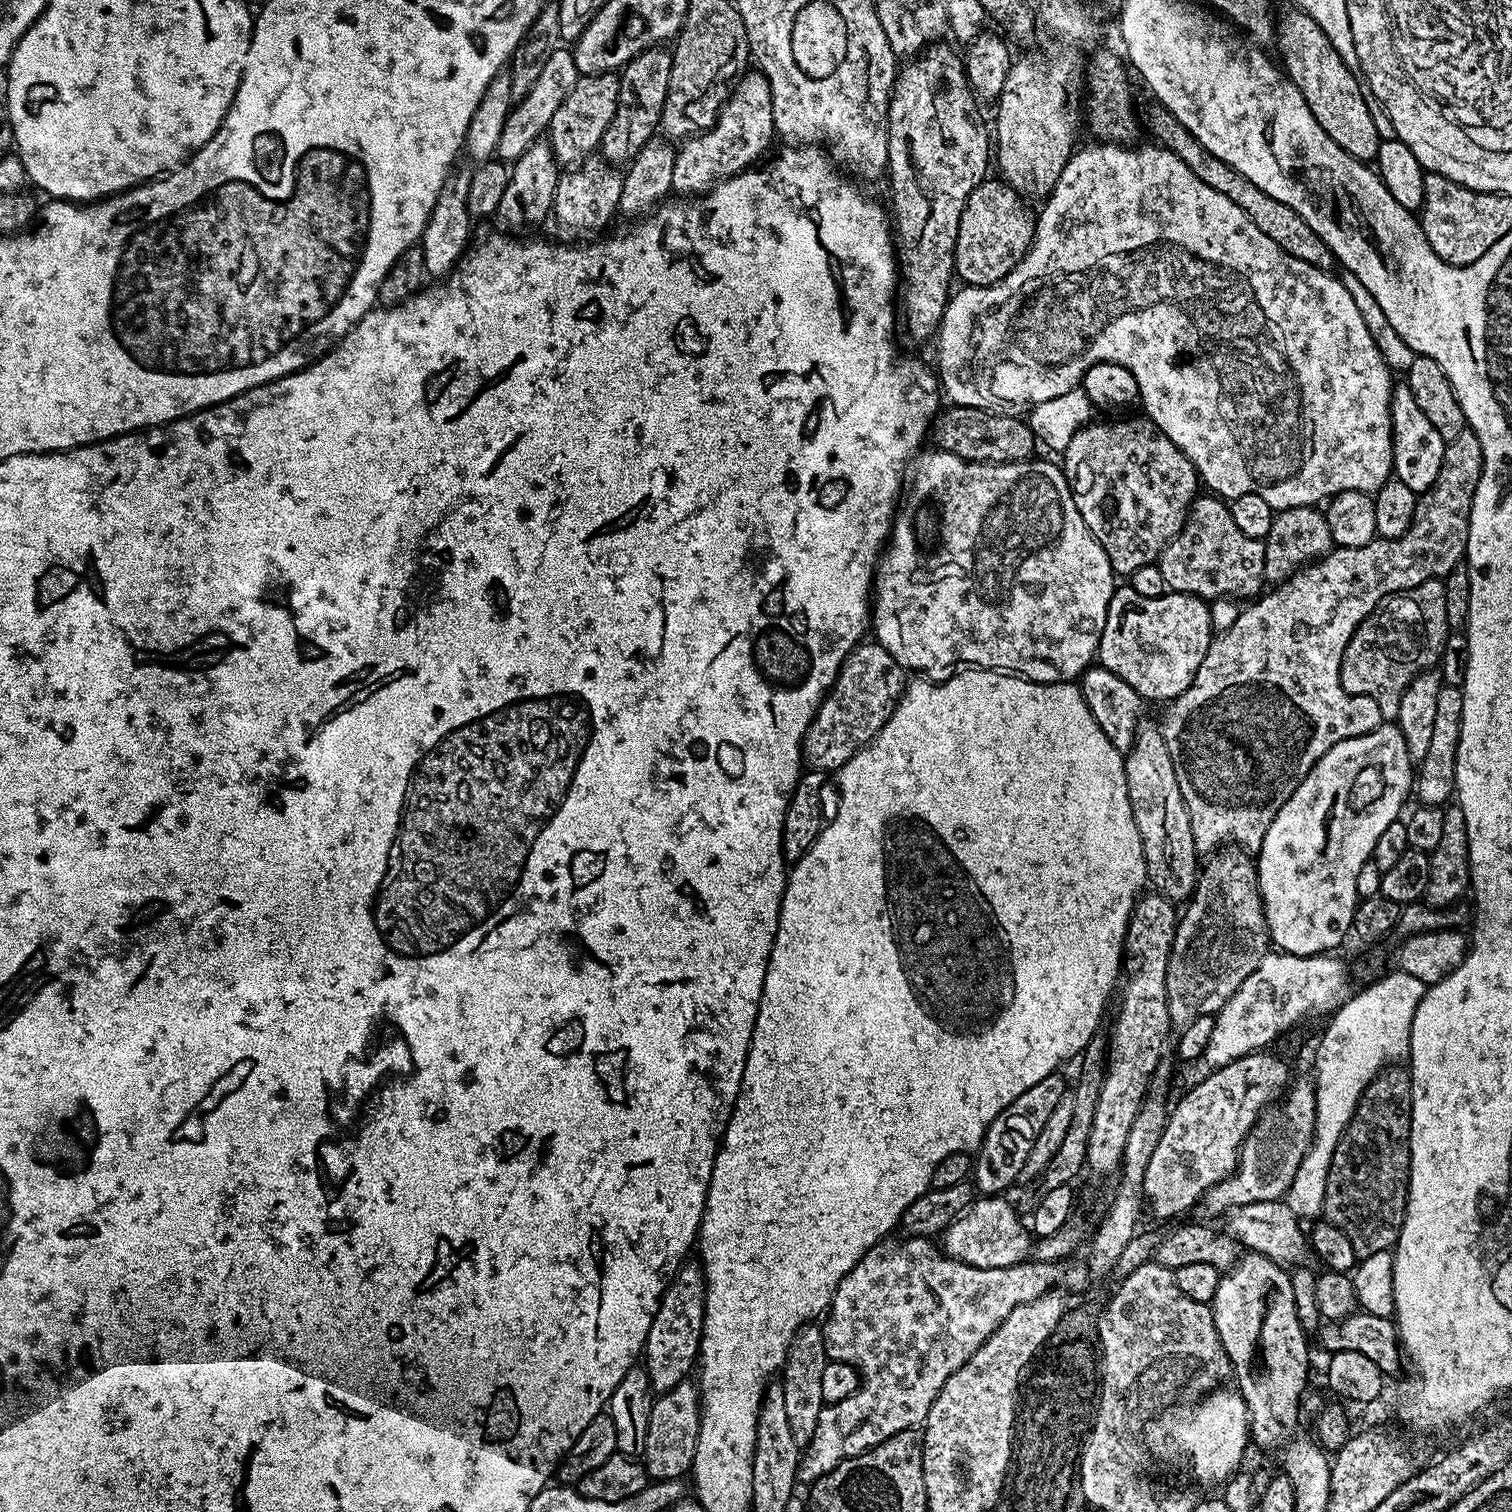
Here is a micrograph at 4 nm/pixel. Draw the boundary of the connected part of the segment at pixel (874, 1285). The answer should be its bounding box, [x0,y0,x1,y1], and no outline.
[798,1236,1061,1485]

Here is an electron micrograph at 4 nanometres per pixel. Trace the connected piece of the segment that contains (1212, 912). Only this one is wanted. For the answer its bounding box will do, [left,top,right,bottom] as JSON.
[1166,846,1270,1029]

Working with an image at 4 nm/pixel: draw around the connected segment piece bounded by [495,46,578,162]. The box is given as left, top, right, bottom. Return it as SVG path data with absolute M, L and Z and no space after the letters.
M559 46L550 54L547 62L542 66L542 74L538 80L534 82L533 88L522 100L515 101L512 113L506 118L506 124L502 126L502 134L498 139L498 146L495 155L505 162L511 162L519 158L533 142L541 139L548 131L548 124L554 118L554 110L558 110L558 106L562 106L562 102L566 98L566 94L570 94L570 90L576 84L578 73L574 66L574 58L571 51L567 47Z

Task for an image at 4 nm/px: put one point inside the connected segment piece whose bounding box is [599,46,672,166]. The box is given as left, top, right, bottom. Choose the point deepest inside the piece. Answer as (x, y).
(643, 82)

